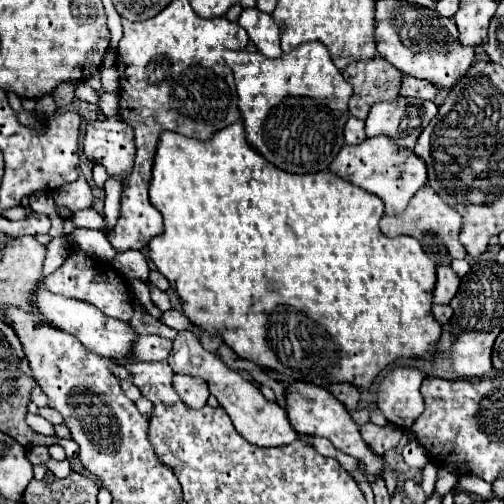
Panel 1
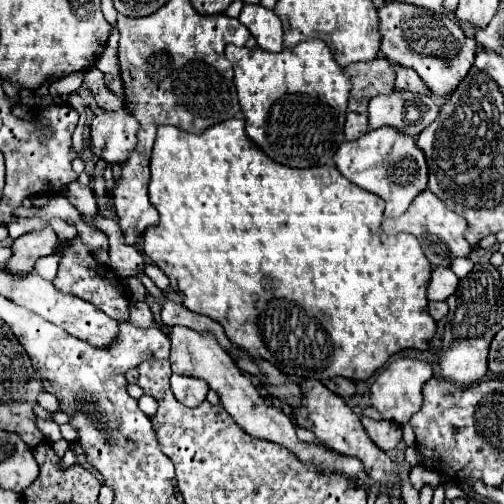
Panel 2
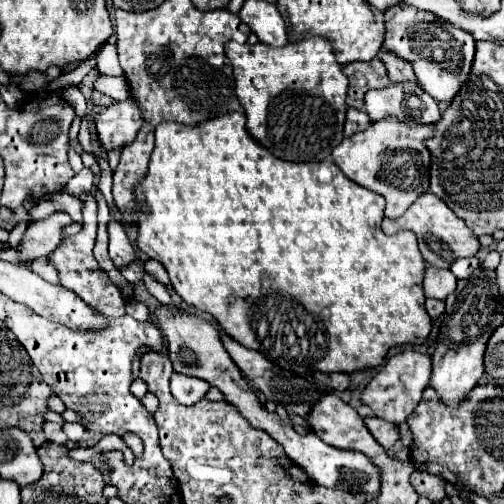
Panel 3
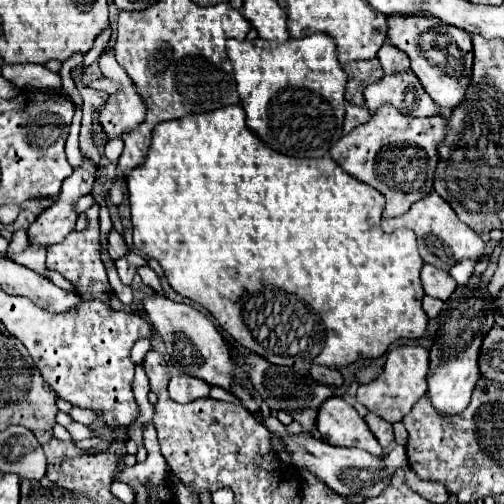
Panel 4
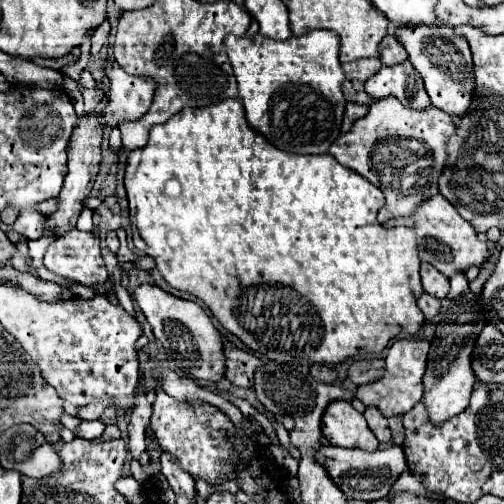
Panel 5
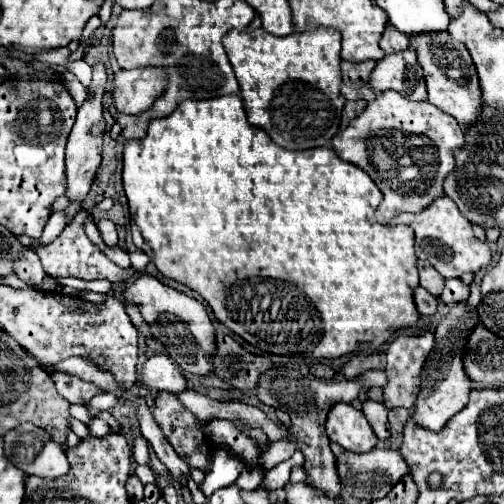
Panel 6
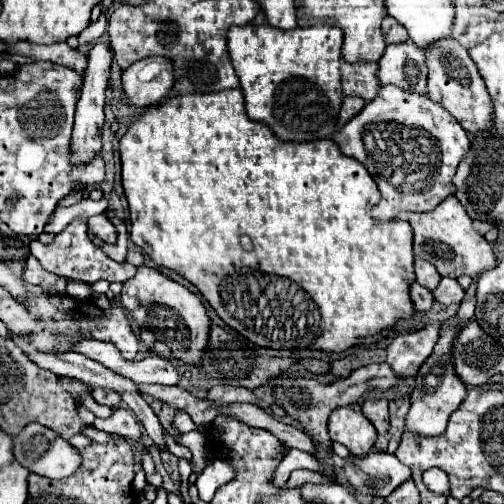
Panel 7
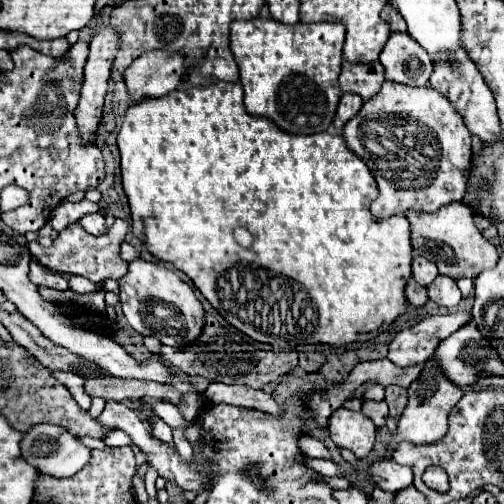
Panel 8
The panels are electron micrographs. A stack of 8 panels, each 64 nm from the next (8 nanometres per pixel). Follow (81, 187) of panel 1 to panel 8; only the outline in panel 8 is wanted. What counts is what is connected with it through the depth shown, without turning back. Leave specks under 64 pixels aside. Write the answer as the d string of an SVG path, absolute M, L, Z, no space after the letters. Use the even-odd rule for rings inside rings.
M116 218L114 226L108 228L102 236L88 234L84 228L80 228L80 224L70 224L68 228L64 228L58 234L58 238L52 242L50 248L42 248L36 238L32 238L28 246L30 246L30 252L50 270L78 274L78 276L84 276L84 278L92 280L94 284L98 284L108 278L118 280L120 276L124 276L124 270L128 270L126 262L120 258L120 244L122 244L126 232L128 232L128 222L122 218Z

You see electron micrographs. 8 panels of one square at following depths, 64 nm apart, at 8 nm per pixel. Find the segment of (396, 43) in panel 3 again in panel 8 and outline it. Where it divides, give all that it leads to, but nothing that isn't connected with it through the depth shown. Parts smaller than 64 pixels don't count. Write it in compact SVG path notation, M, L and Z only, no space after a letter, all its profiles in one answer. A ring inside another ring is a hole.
M460 56L460 60L452 60L452 64L434 64L434 74L430 76L430 86L440 90L444 96L448 96L448 100L454 102L456 110L464 118L464 124L468 126L468 130L474 136L478 136L480 140L484 140L488 144L500 140L502 130L500 130L494 96L492 96L490 88L486 86L484 78L480 76L476 64L468 56Z

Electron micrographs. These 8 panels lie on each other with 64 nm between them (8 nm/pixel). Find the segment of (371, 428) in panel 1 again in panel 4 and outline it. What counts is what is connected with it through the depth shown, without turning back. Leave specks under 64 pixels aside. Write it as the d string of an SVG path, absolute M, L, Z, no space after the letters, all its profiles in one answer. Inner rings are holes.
M368 412L368 416L366 416L366 424L368 424L368 428L372 430L372 434L378 438L378 442L380 442L384 448L394 440L392 424L386 422L386 420L382 420L378 414Z

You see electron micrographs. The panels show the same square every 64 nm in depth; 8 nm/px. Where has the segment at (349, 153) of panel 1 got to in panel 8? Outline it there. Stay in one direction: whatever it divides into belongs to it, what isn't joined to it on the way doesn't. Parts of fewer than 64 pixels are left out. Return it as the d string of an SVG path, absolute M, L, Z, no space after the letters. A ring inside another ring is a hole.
M386 80L380 92L364 102L360 114L356 114L344 126L342 136L348 148L366 162L366 166L370 168L372 176L378 182L380 194L370 206L376 218L388 218L392 214L402 214L408 210L436 212L440 206L464 200L468 166L472 160L472 154L470 154L472 134L464 126L464 120L460 118L454 104L436 88L432 86L418 88L418 86Z

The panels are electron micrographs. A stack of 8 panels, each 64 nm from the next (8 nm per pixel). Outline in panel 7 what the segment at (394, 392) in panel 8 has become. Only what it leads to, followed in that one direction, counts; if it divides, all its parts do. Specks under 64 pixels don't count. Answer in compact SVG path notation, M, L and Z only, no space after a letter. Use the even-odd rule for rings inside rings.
M402 396L389 401L389 434L390 444L388 444L388 452L394 454L398 444L400 444L400 436L404 432L404 416L410 409L410 399L407 396Z

